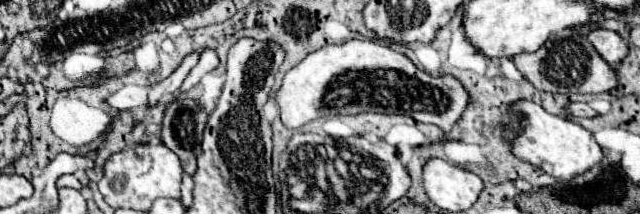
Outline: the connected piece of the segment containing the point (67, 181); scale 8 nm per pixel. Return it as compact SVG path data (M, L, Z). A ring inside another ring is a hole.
M73 174L62 175L56 182L58 188L70 187L79 190L81 193L89 193L88 187L82 186L78 179Z

